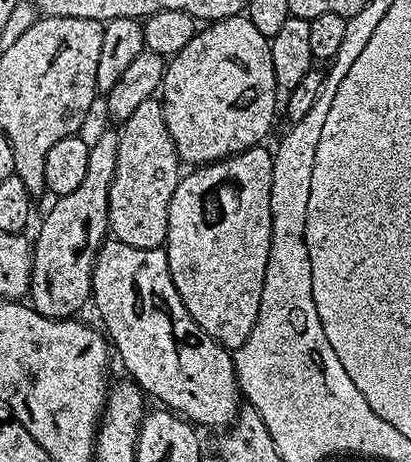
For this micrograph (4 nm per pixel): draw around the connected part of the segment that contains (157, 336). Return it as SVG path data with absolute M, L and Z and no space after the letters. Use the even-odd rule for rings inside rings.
M116 239L106 240L100 251L97 253L97 265L93 269L93 292L91 294L92 308L97 308L97 313L101 316L100 324L103 326L104 332L107 334L108 340L111 342L112 348L121 356L121 361L125 364L128 376L134 385L141 388L141 392L153 397L164 408L182 416L186 421L194 426L202 427L206 425L209 429L224 430L232 425L237 417L239 408L239 390L237 387L237 372L233 369L233 353L225 349L222 345L218 345L216 341L211 339L211 335L207 335L199 327L199 323L195 323L195 319L191 319L191 315L187 311L187 307L183 307L183 299L179 299L179 291L175 291L175 283L171 283L171 271L167 267L167 255L164 248L160 249L140 249L139 247L131 247L127 243Z

